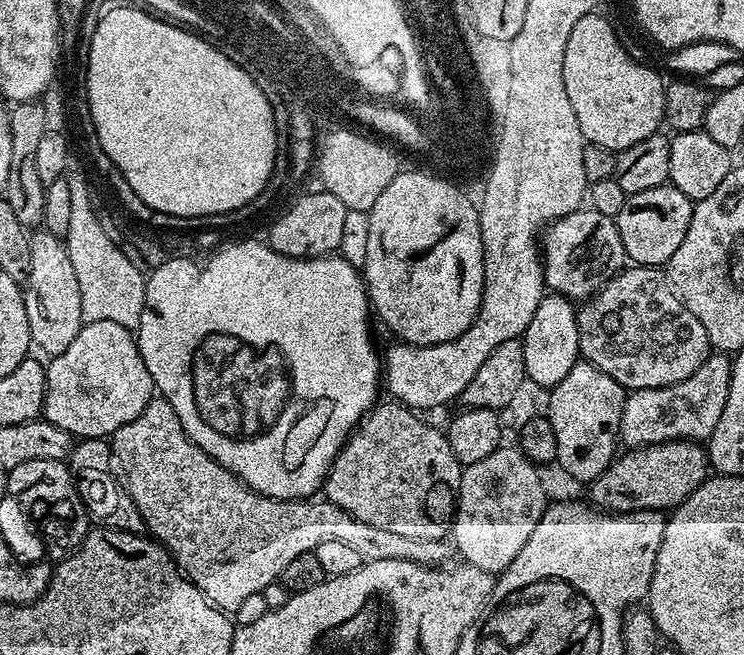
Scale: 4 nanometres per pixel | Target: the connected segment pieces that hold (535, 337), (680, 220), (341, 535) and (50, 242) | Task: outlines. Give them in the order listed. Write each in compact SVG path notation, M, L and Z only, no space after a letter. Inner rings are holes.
M546 294L534 310L534 318L530 318L530 326L526 326L522 337L524 345L524 374L529 381L532 380L543 390L550 390L581 359L578 346L578 322L576 321L577 309L573 301L567 296Z
M670 182L654 186L654 190L642 190L642 194L625 196L622 210L614 217L625 257L633 265L645 268L667 265L674 250L682 246L682 238L686 238L693 207L694 201Z
M153 398L146 406L146 410L142 410L142 414L138 414L138 418L134 418L134 422L126 422L126 426L122 426L113 434L110 438L110 443L115 467L118 470L126 470L126 474L130 474L132 486L124 486L124 488L130 494L134 506L138 506L138 514L142 514L145 529L171 552L172 558L176 562L176 567L179 568L180 571L191 580L192 585L194 585L211 604L215 604L221 612L229 614L236 613L238 606L242 606L242 602L245 601L246 598L250 598L250 594L263 592L271 584L277 583L282 574L282 570L286 570L286 566L290 566L290 562L294 562L294 558L298 558L298 554L315 552L318 546L322 546L322 542L346 542L346 546L351 546L354 551L359 554L361 561L364 562L382 562L382 558L402 558L406 562L444 566L451 561L448 559L454 556L453 545L449 543L447 539L431 540L430 538L406 538L403 534L393 534L391 530L382 530L378 526L368 525L367 522L358 522L353 516L346 514L346 510L342 510L338 506L331 504L327 498L275 500L269 496L258 494L252 488L248 488L244 485L230 470L226 470L218 462L214 462L214 458L210 458L210 454L206 454L201 448L194 446L194 442L190 442L186 430L182 430L182 422L178 422L178 414L174 414L174 406L170 406L170 402L166 402L163 398Z
M36 230L30 236L30 270L22 281L26 322L30 326L33 345L51 358L62 354L84 327L82 293L78 291L78 278L70 262L68 248L63 239L45 230Z

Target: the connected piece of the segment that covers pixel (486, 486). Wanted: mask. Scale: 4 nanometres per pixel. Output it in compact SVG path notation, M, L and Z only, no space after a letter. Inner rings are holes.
M501 446L482 458L482 462L463 465L460 474L460 486L456 494L456 515L452 517L450 540L455 551L462 555L463 563L478 566L478 570L486 570L493 574L499 574L518 558L518 550L526 546L530 534L534 534L534 526L542 518L546 507L544 500L544 484L540 481L537 465L527 460L519 447Z

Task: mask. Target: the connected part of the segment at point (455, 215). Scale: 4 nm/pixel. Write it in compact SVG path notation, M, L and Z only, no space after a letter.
M397 171L395 178L382 190L378 202L366 214L368 233L364 236L364 268L362 264L362 279L368 290L368 303L371 311L393 332L397 341L418 346L434 346L442 342L450 342L458 338L474 322L480 313L480 303L484 293L484 251L482 250L482 230L480 229L480 209L460 188L455 188L448 180L440 176L431 176L428 172Z

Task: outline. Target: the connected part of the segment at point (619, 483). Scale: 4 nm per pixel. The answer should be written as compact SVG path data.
M671 440L665 444L647 444L645 448L634 448L617 455L612 465L597 480L591 481L591 503L597 509L613 514L621 512L664 512L678 507L710 475L708 453L699 443L690 440Z

